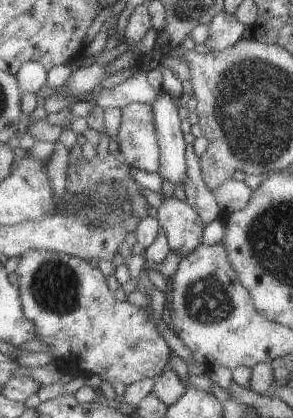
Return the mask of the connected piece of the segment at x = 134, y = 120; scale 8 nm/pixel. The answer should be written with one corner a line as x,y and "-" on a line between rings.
125,105
122,108
122,123
114,142
118,143
120,156
130,167
158,173
160,154
152,105

